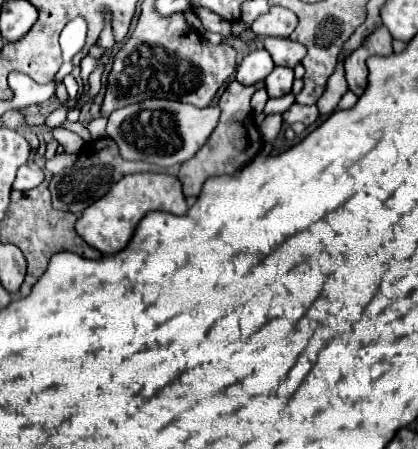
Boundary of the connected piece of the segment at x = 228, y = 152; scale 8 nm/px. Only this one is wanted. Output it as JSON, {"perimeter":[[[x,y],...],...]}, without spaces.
{"perimeter":[[[230,81],[226,91],[222,93],[218,107],[222,109],[220,115],[220,123],[214,129],[214,133],[210,135],[210,139],[206,141],[206,145],[186,163],[182,163],[178,179],[182,183],[182,191],[186,197],[198,197],[202,191],[202,185],[208,177],[218,177],[218,175],[232,175],[234,171],[238,171],[240,167],[244,167],[248,161],[252,161],[258,151],[262,149],[262,135],[258,131],[258,127],[254,125],[252,119],[252,107],[250,107],[250,97],[256,89],[264,87],[264,83],[256,83],[256,85],[242,85],[238,81]]]}

